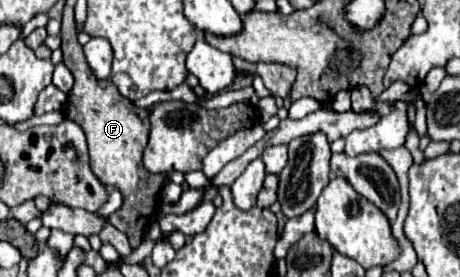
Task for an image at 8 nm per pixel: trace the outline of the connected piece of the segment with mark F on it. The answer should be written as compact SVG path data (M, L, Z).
M79 45L69 47L65 51L65 63L75 77L75 85L67 97L65 117L83 127L83 131L87 135L87 145L89 145L89 165L91 165L91 171L97 175L97 179L103 185L115 187L123 193L123 205L119 211L115 211L109 217L109 221L117 229L127 233L131 247L137 249L143 241L145 229L153 221L157 221L157 213L161 207L159 205L161 189L169 183L169 177L147 173L143 167L143 161L141 161L141 153L143 153L143 149L147 145L147 137L149 137L149 111L137 109L129 99L125 99L117 91L117 87L113 87L113 83L101 81L87 69L81 69L79 67L81 63L77 59L77 55L81 55L81 53L83 51L79 49Z

